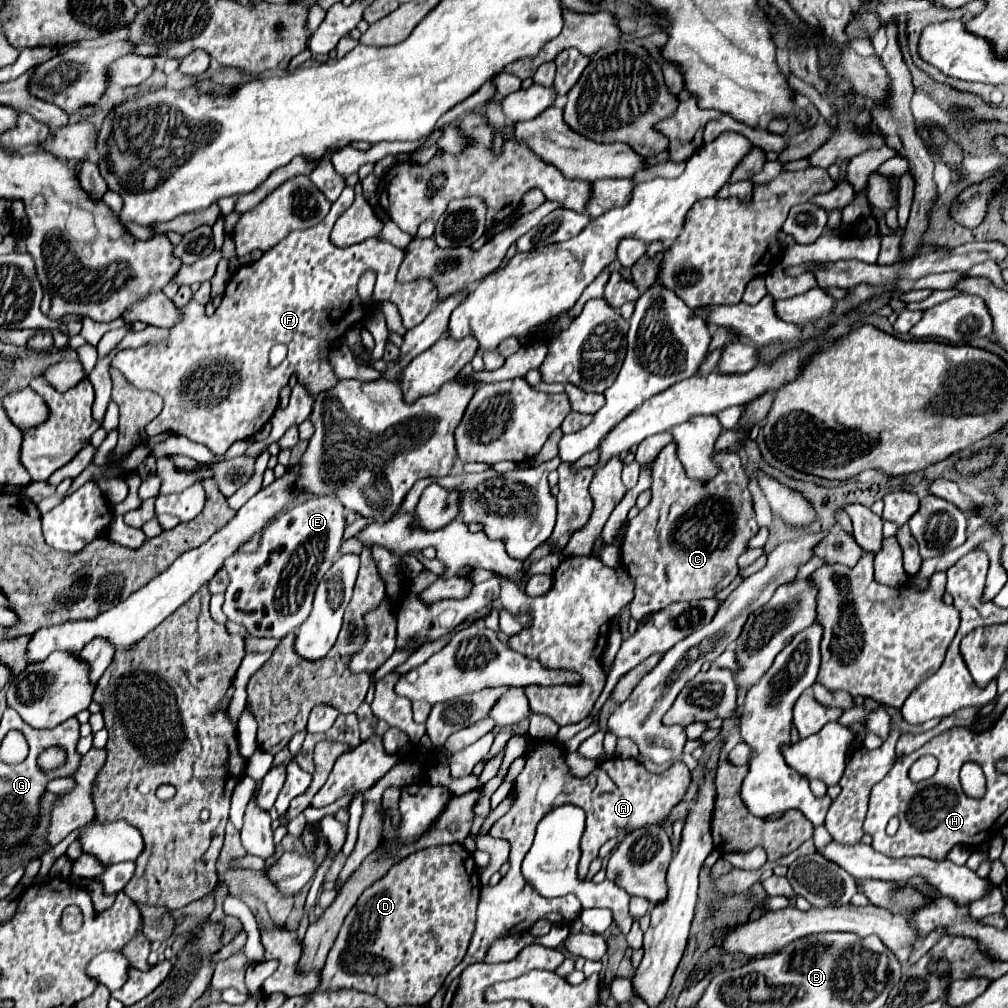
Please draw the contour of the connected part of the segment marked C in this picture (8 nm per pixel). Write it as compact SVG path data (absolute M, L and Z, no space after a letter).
M669 443L667 447L663 447L663 451L659 451L659 455L649 465L649 473L651 473L651 479L653 479L653 483L651 483L651 501L649 501L649 505L645 509L639 511L637 517L627 521L625 533L623 533L623 539L621 539L621 551L623 551L623 563L625 563L623 567L627 569L627 573L631 575L633 583L635 583L635 597L631 601L631 617L635 621L645 619L647 615L667 607L673 601L693 601L693 599L717 595L721 589L725 589L735 579L735 575L737 575L737 557L747 551L749 539L753 535L757 535L757 531L759 531L757 517L755 517L755 507L753 507L753 497L751 497L751 491L749 491L749 477L745 473L745 467L741 463L739 453L715 453L713 455L713 463L719 467L719 473L715 475L715 479L711 479L709 483L701 483L699 479L691 479L683 471L683 463L679 463L679 457L675 455L675 443Z

